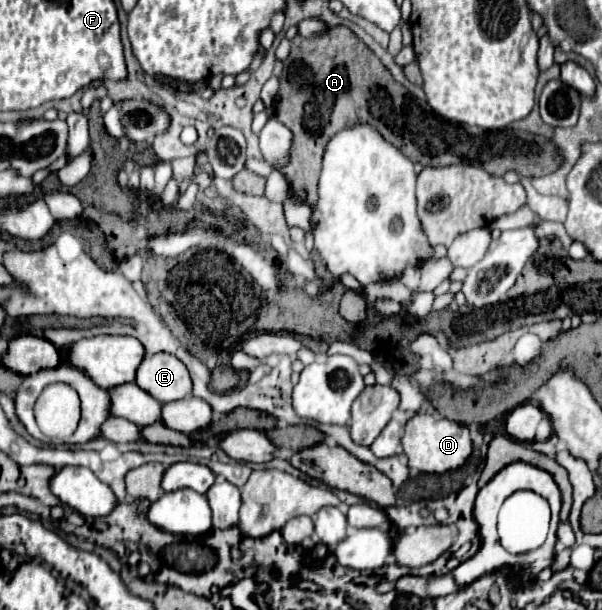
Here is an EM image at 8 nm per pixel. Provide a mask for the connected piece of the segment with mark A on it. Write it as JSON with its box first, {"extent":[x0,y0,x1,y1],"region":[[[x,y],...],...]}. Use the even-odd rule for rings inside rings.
{"extent":[275,26,561,206],"region":[[[345,26],[343,34],[339,28],[327,28],[325,34],[315,38],[303,38],[297,34],[291,44],[291,52],[283,60],[275,108],[279,122],[289,126],[295,134],[291,146],[291,164],[283,168],[283,174],[289,184],[305,186],[305,202],[309,206],[313,206],[317,200],[321,156],[327,140],[343,126],[357,120],[373,124],[387,142],[391,142],[411,160],[425,154],[425,166],[471,164],[495,176],[503,176],[507,170],[515,170],[523,176],[545,176],[561,166],[557,148],[543,136],[503,128],[485,130],[483,142],[481,128],[453,124],[445,118],[439,120],[429,104],[417,100],[403,84],[395,82],[381,60]]]}

